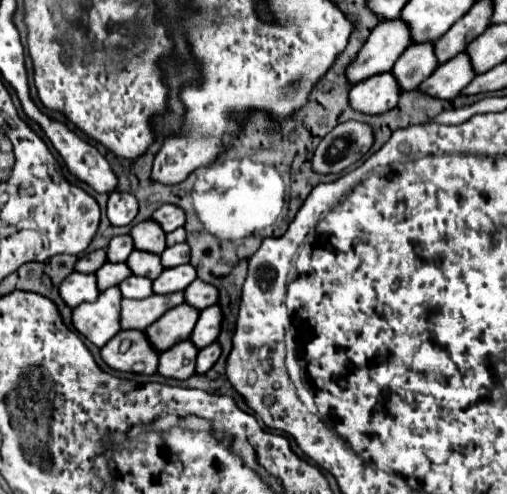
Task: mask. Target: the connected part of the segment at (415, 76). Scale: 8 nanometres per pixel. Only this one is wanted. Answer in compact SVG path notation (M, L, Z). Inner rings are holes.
M427 41L427 43L411 43L403 51L403 55L397 59L393 67L393 73L399 81L401 91L417 89L421 81L425 81L435 71L439 61L433 49L435 49L435 43Z

